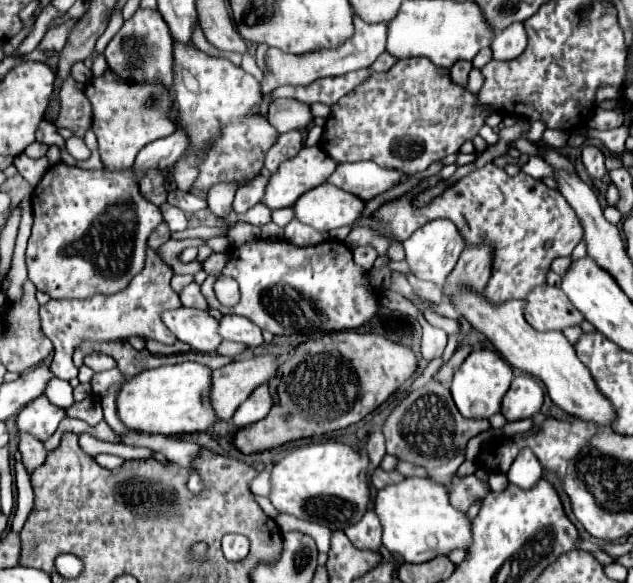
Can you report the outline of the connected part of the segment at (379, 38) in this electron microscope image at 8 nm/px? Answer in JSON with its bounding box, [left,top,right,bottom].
[263,16,387,92]

